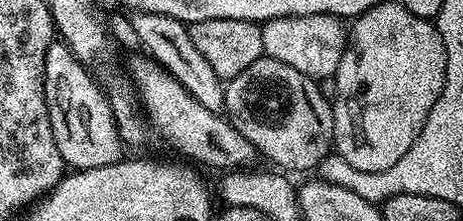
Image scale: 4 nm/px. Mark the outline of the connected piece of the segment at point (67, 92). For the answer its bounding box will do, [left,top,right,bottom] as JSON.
[45,41,123,171]

